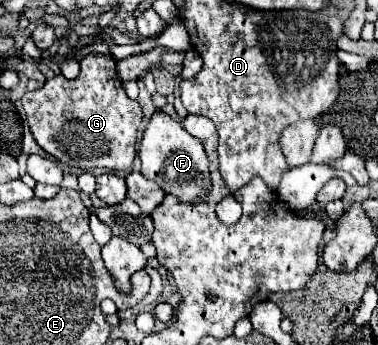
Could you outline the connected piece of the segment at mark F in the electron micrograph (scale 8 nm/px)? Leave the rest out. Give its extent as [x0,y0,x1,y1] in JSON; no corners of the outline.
[139,112,209,202]

